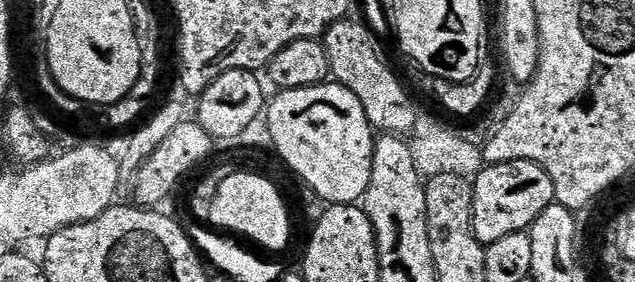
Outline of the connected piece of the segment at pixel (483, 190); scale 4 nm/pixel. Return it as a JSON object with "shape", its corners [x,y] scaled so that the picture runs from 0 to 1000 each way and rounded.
{"shape":[[[824,564],[761,589],[745,656],[743,798],[750,840],[762,869],[787,855],[787,840],[800,840],[800,826],[828,819],[844,770],[874,716],[869,628],[863,628],[850,585]]]}

